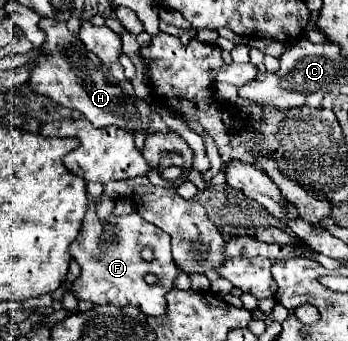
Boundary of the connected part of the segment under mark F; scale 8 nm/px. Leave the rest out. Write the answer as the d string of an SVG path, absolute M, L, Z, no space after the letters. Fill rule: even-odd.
M89 204L89 210L83 218L83 226L75 242L71 242L69 252L73 260L81 266L81 274L77 280L65 286L65 292L75 296L77 300L87 300L93 306L99 304L115 304L115 306L135 306L147 316L163 316L167 312L167 292L173 290L175 278L179 270L171 256L171 236L159 230L157 226L143 220L137 212L119 216L119 218L97 218L97 206ZM151 246L155 248L153 262L145 262L141 258L141 248ZM157 274L159 284L149 286L143 276Z

